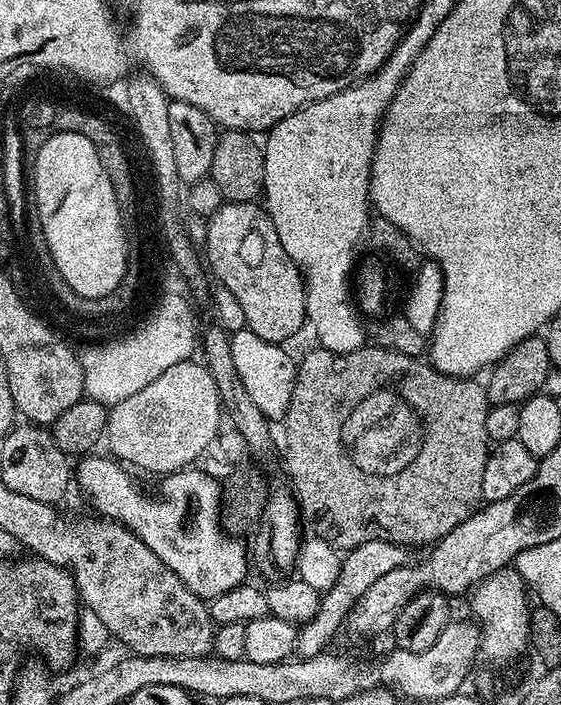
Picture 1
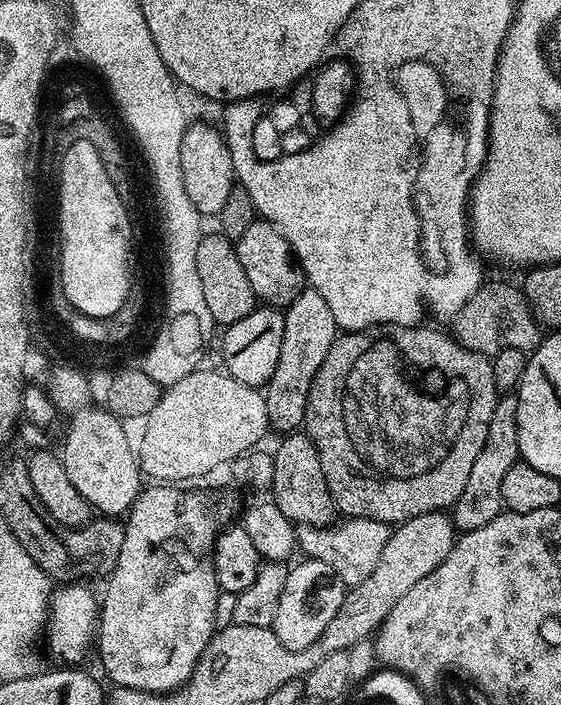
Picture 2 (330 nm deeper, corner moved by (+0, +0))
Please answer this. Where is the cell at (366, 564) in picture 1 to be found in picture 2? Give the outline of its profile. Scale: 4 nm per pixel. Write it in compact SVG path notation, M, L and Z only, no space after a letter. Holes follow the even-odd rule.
M504 394L497 399L494 418L490 418L490 430L486 430L486 446L470 469L470 482L466 482L462 498L450 512L453 524L461 533L486 526L486 522L499 516L502 511L502 478L506 478L506 470L510 470L510 466L520 460L517 414L518 398L515 394Z

